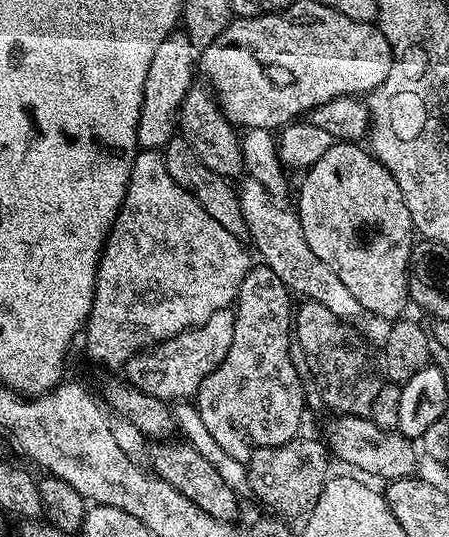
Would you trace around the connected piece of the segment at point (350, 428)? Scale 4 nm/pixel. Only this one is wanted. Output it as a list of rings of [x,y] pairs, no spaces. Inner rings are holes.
[[[340,415],[333,419],[333,423],[328,427],[326,441],[335,458],[337,455],[342,462],[349,463],[350,466],[357,467],[360,471],[365,471],[365,473],[360,472],[365,476],[377,475],[378,478],[384,479],[383,481],[406,479],[417,474],[416,455],[418,459],[418,451],[413,440],[405,439],[395,430],[384,431],[365,416]]]

